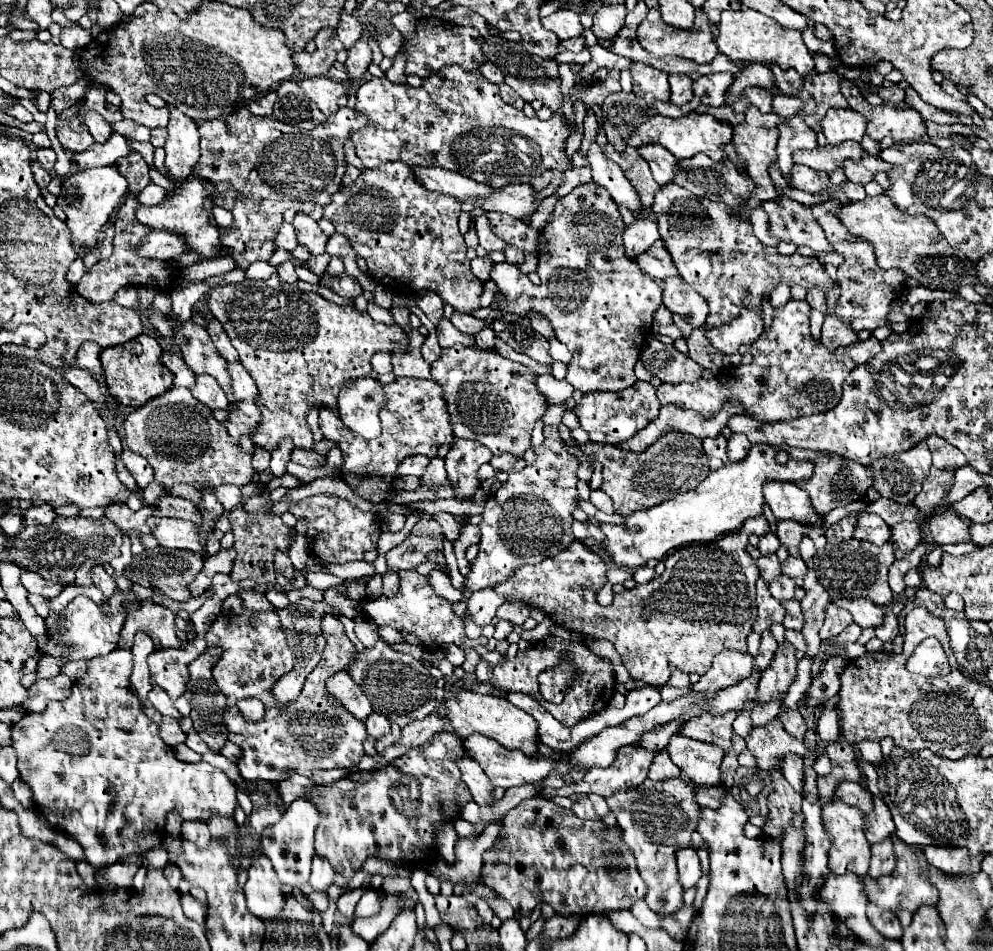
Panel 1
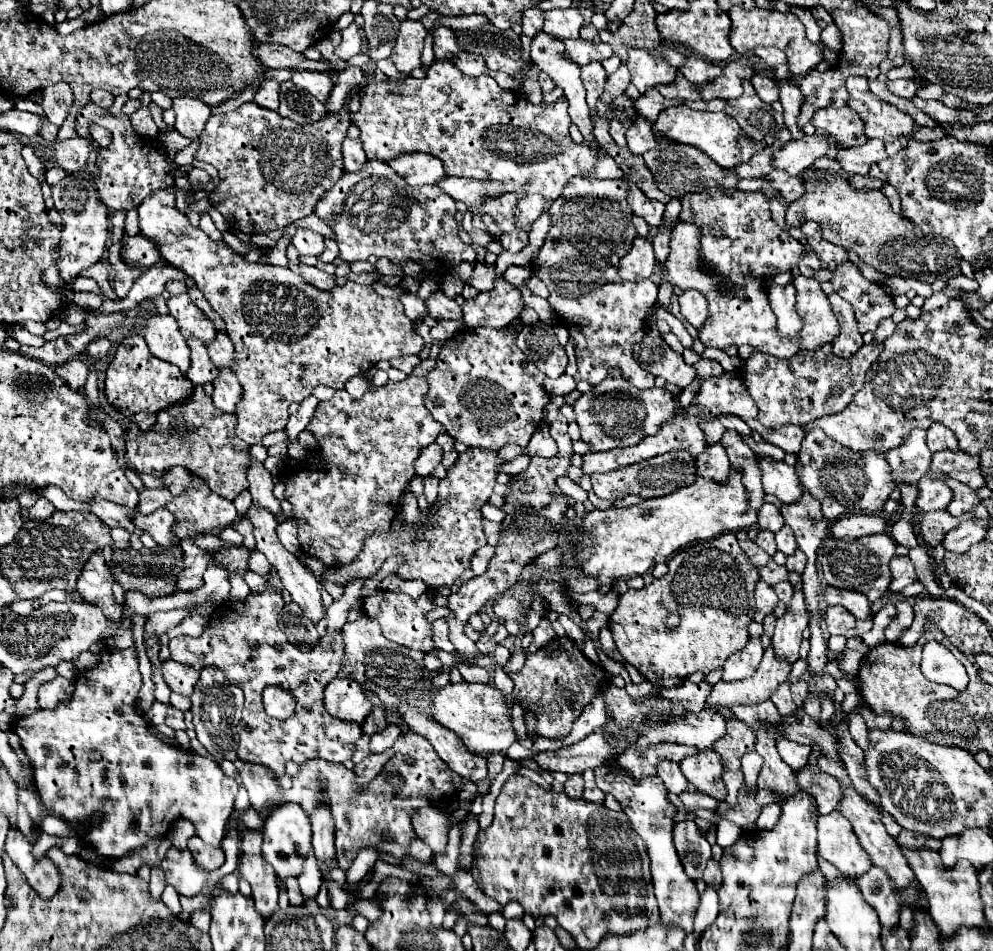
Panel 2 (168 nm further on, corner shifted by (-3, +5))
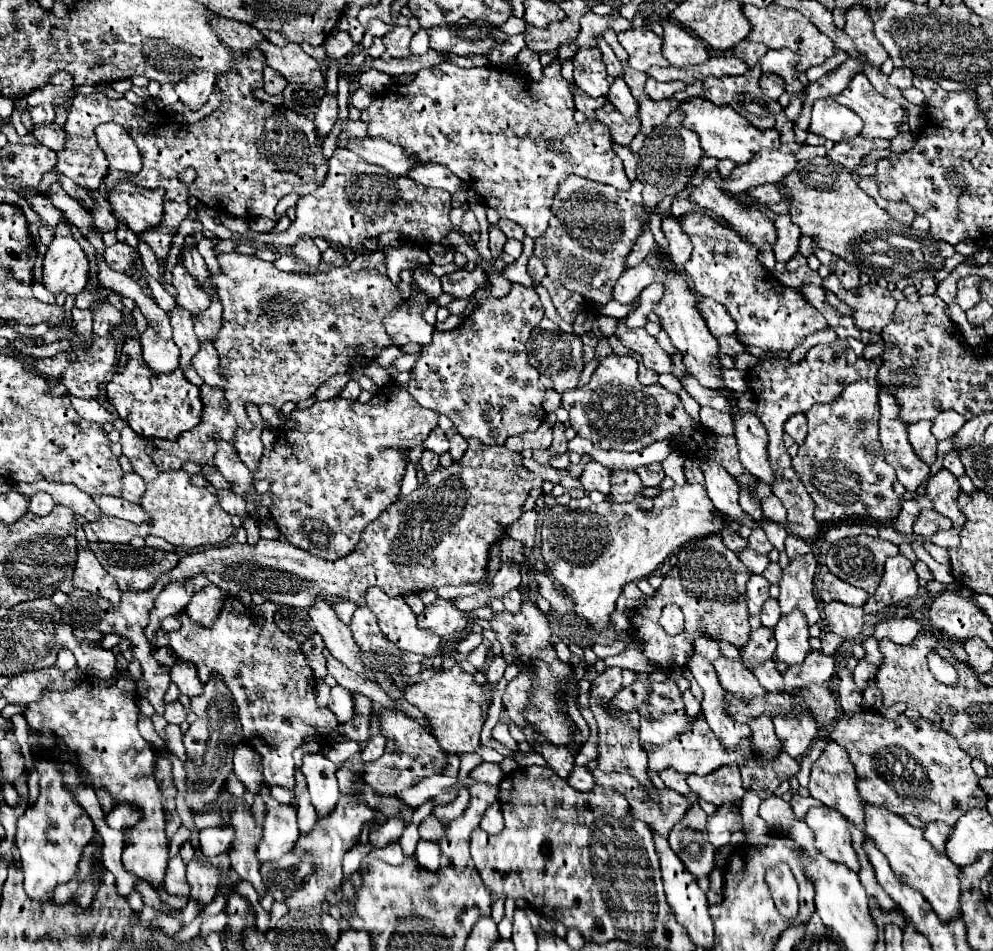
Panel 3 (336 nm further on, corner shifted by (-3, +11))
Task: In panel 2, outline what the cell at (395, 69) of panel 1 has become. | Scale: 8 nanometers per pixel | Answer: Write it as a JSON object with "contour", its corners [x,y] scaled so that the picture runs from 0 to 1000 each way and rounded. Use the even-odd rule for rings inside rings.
{"contour":[[[418,21],[404,23],[402,38],[394,55],[394,65],[402,76],[414,78],[414,74],[424,69],[424,53],[426,53],[428,36],[430,32],[426,29],[424,23],[418,23]]]}

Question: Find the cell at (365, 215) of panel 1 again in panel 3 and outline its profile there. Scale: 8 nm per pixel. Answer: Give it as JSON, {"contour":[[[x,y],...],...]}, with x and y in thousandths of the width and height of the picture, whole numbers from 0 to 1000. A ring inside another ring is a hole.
{"contour":[[[339,156],[331,166],[331,183],[325,196],[301,208],[297,233],[287,244],[253,244],[249,246],[249,250],[257,252],[259,259],[297,259],[299,252],[309,246],[313,250],[323,248],[333,257],[343,259],[345,263],[355,263],[358,267],[362,267],[366,252],[380,250],[386,244],[402,244],[414,257],[430,261],[434,257],[444,257],[446,250],[456,244],[452,223],[452,202],[428,198],[412,187],[394,185],[384,175],[372,172],[358,160],[349,156]]]}

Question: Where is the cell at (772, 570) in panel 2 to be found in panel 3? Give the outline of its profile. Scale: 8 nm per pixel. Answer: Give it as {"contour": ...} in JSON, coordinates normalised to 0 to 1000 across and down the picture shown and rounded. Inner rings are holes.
{"contour":[[[752,576],[750,580],[746,580],[744,587],[746,587],[746,591],[748,591],[756,601],[760,601],[760,604],[768,604],[768,599],[776,593],[776,589],[774,589],[772,585],[768,585],[768,583],[764,583],[764,580],[758,580],[756,576]]]}

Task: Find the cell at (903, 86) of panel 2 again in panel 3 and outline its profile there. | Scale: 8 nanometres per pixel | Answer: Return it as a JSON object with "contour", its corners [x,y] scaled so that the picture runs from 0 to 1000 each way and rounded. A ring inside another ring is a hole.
{"contour":[[[901,72],[897,78],[895,78],[895,88],[905,93],[905,95],[911,95],[911,93],[917,93],[919,88],[919,76],[915,72]]]}

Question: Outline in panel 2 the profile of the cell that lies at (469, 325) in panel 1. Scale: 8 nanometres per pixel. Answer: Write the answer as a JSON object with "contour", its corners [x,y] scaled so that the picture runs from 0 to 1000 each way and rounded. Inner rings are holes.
{"contour":[[[440,305],[436,307],[430,315],[428,315],[428,324],[430,324],[430,330],[436,334],[436,336],[464,336],[464,322],[456,315],[456,313],[450,313],[446,309],[446,305]]]}

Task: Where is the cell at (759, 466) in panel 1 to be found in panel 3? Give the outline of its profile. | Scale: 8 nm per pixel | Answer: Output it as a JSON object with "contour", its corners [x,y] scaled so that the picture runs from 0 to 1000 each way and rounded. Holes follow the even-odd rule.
{"contour":[[[706,509],[678,511],[656,526],[658,534],[646,536],[639,528],[597,530],[589,522],[571,532],[559,530],[543,540],[547,591],[575,625],[579,646],[591,652],[601,667],[613,658],[613,646],[631,612],[652,608],[686,572],[722,562],[732,551],[730,540],[718,536]]]}

